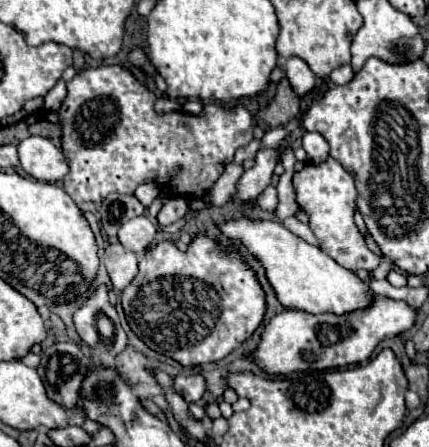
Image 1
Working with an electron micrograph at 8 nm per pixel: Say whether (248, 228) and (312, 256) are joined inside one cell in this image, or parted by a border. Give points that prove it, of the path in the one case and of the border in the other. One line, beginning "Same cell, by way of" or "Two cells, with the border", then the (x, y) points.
Same cell, by way of (285, 258)

